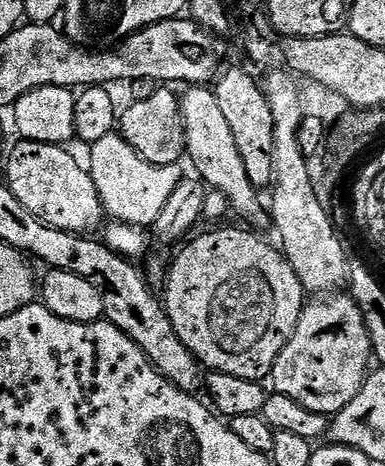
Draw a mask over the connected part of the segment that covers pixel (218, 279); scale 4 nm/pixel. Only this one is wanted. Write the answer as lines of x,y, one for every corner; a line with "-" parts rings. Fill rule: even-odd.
218,226
215,232
206,232
203,236
198,236
178,257
174,260
174,265
170,268
170,273
166,276
166,296
164,295
164,307
168,318
172,322
172,326
176,330
176,334
180,338
180,342
184,342
184,346
192,355
198,359
199,365
203,369
212,372
223,372
224,374
232,374
236,378
244,378
245,380
265,381
270,375
270,371
274,369
276,358
280,354
280,350
284,350
284,346
288,346
288,342
292,338
292,334
296,330
296,326
300,322
300,314
304,307
304,289
300,278
296,278
296,274
292,270
292,266
286,261
285,256
277,247
274,248
270,244
265,244
261,240
259,233
254,230
245,232
242,228
222,228
226,226

